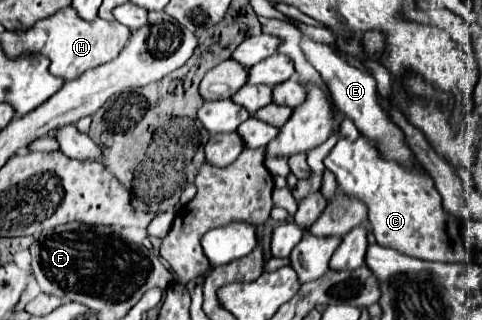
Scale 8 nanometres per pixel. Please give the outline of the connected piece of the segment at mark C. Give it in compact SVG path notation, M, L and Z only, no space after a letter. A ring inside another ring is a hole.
M346 118L340 124L340 138L336 146L324 158L324 166L336 176L342 194L360 198L368 206L368 224L380 246L394 248L420 260L458 262L448 232L452 216L444 210L442 198L430 176L422 176L420 170L416 172L396 162L382 160L378 150Z

